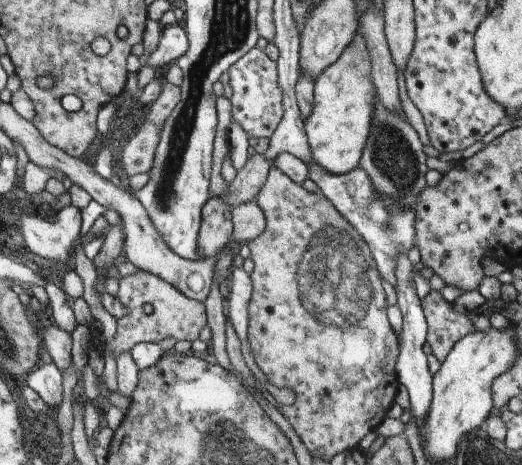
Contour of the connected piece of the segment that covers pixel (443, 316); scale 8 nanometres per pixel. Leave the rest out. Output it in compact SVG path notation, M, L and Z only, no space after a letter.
M430 289L430 294L421 299L421 305L431 354L443 363L456 342L476 329L468 318L469 314L456 312L453 303L446 302L440 291Z

